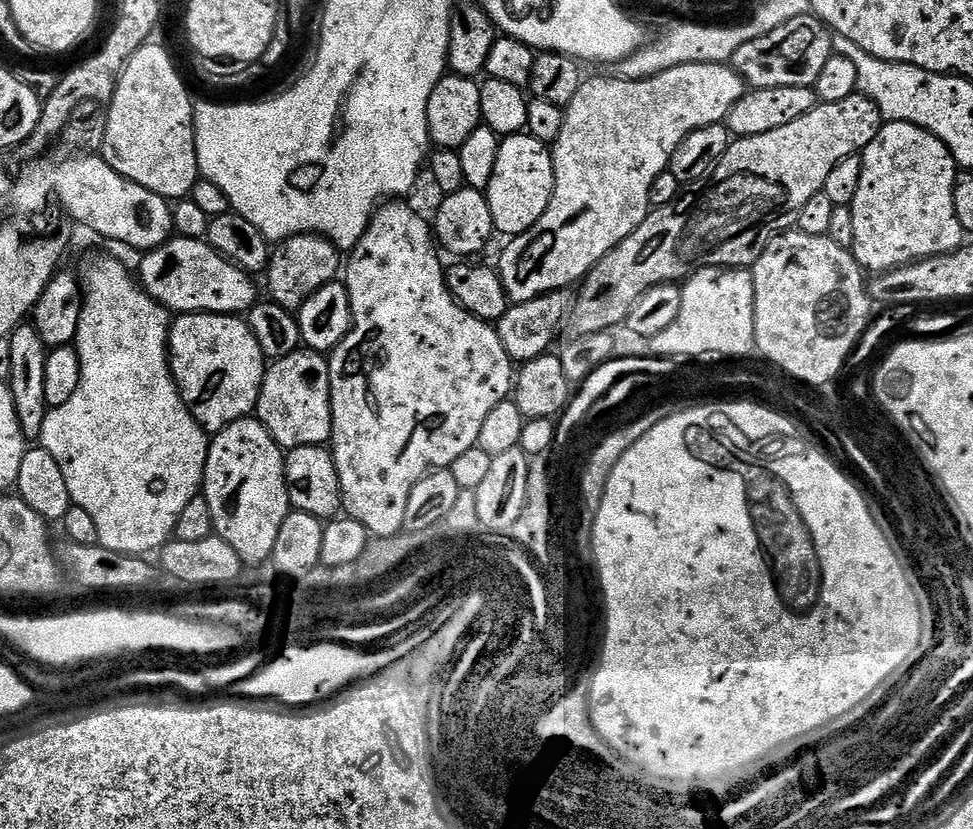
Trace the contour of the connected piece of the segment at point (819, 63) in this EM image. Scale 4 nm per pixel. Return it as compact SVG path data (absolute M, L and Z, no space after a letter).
M814 14L794 17L768 34L746 42L733 52L731 67L752 88L770 86L806 86L815 88L818 76L832 55L833 33L824 21Z

